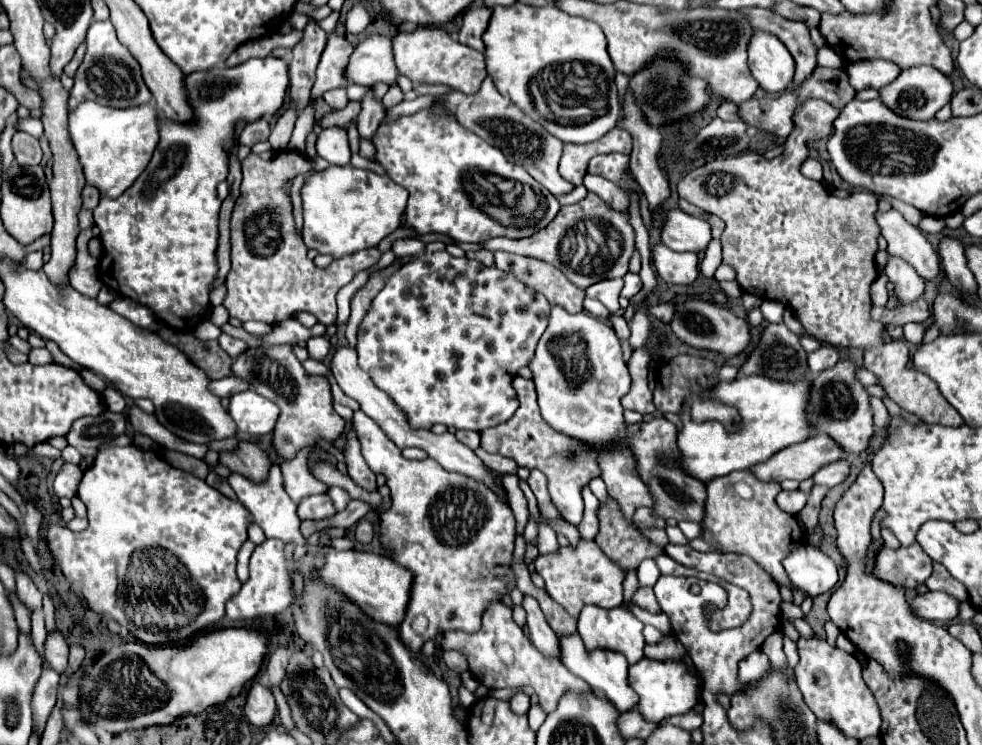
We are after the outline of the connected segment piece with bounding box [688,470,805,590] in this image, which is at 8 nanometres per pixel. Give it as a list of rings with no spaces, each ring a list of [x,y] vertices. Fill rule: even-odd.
[[[741,470],[741,472],[731,472],[727,476],[721,478],[713,478],[707,484],[707,500],[705,500],[705,518],[701,520],[701,534],[688,544],[700,552],[735,552],[735,554],[745,554],[749,558],[753,558],[767,574],[771,574],[771,578],[777,584],[787,586],[789,590],[793,590],[785,568],[781,566],[781,562],[785,560],[785,556],[789,556],[793,550],[801,548],[805,542],[805,530],[803,526],[797,522],[795,516],[785,514],[777,502],[775,496],[781,492],[781,484],[777,482],[759,482],[755,476],[749,474],[749,470]]]

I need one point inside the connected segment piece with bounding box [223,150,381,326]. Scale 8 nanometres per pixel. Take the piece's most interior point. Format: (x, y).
(270, 281)

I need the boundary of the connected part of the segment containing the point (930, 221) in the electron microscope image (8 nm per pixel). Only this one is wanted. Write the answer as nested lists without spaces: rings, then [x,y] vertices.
[[[923,216],[923,220],[919,222],[919,230],[925,234],[937,234],[945,228],[943,218],[933,218],[933,216]]]

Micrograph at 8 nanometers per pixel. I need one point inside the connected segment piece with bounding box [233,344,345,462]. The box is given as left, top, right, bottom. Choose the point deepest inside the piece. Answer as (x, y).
(307, 416)

